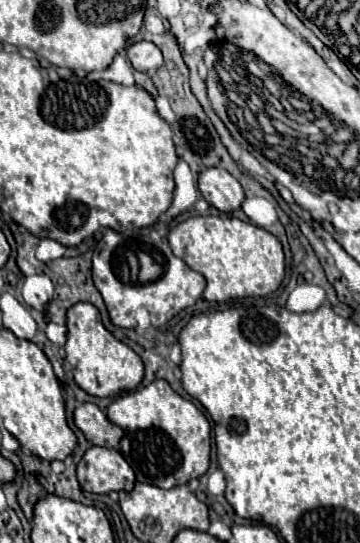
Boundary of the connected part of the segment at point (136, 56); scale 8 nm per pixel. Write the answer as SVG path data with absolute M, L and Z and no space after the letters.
M151 41L133 43L127 49L127 55L129 55L129 59L137 71L155 71L163 65L163 53Z

